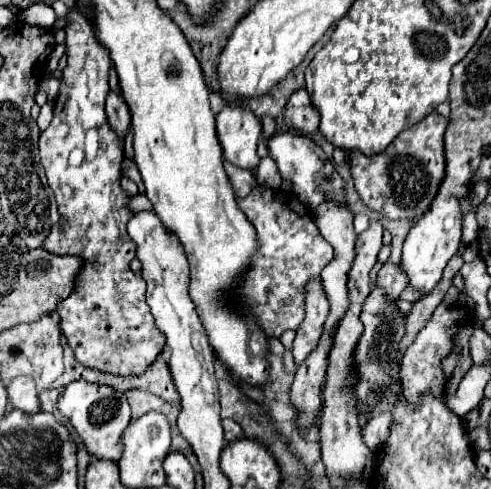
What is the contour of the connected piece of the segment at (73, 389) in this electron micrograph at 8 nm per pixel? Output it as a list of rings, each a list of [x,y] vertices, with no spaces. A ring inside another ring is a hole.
[[[72,381],[70,385],[66,385],[64,393],[58,397],[56,409],[74,427],[76,435],[82,439],[82,443],[92,459],[108,459],[108,461],[120,459],[122,447],[120,447],[118,439],[130,423],[130,405],[124,395],[116,393],[108,385]]]

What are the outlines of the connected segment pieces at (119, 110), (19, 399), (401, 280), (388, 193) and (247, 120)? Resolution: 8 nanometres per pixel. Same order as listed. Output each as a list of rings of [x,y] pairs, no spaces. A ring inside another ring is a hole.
[[[112,91],[106,99],[106,115],[108,115],[108,123],[110,123],[112,131],[118,137],[124,137],[130,127],[130,111],[128,111],[128,105],[124,103],[124,99]]]
[[[16,377],[8,385],[8,399],[10,399],[12,409],[20,409],[28,415],[34,415],[34,413],[40,411],[34,381],[28,379],[28,377]]]
[[[384,265],[378,273],[378,279],[374,283],[374,287],[382,289],[388,303],[392,305],[394,299],[398,299],[398,295],[404,291],[404,287],[408,285],[408,279],[406,275],[400,271],[400,265]]]
[[[434,111],[416,123],[416,127],[402,131],[382,153],[368,157],[360,155],[360,151],[350,151],[350,171],[364,205],[388,219],[418,219],[424,215],[424,211],[432,205],[432,199],[436,199],[440,183],[444,181],[446,129],[448,119]]]
[[[226,105],[216,117],[216,131],[228,163],[250,171],[258,167],[260,157],[256,153],[256,143],[262,133],[262,123],[252,111]]]

